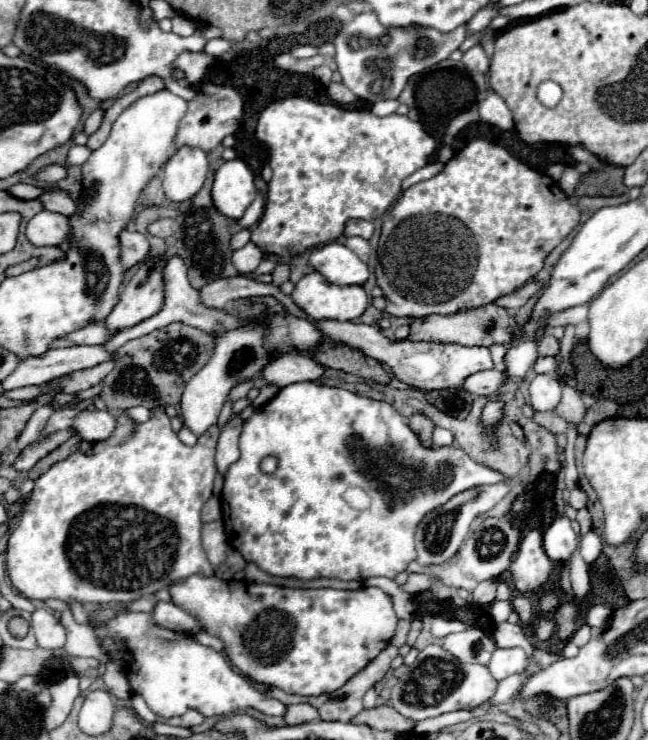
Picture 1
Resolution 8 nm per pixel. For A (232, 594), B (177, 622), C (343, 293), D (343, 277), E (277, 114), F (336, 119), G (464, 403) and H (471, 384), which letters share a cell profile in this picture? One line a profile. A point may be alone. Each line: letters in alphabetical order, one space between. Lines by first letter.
A
B
C
D
E F
G
H

